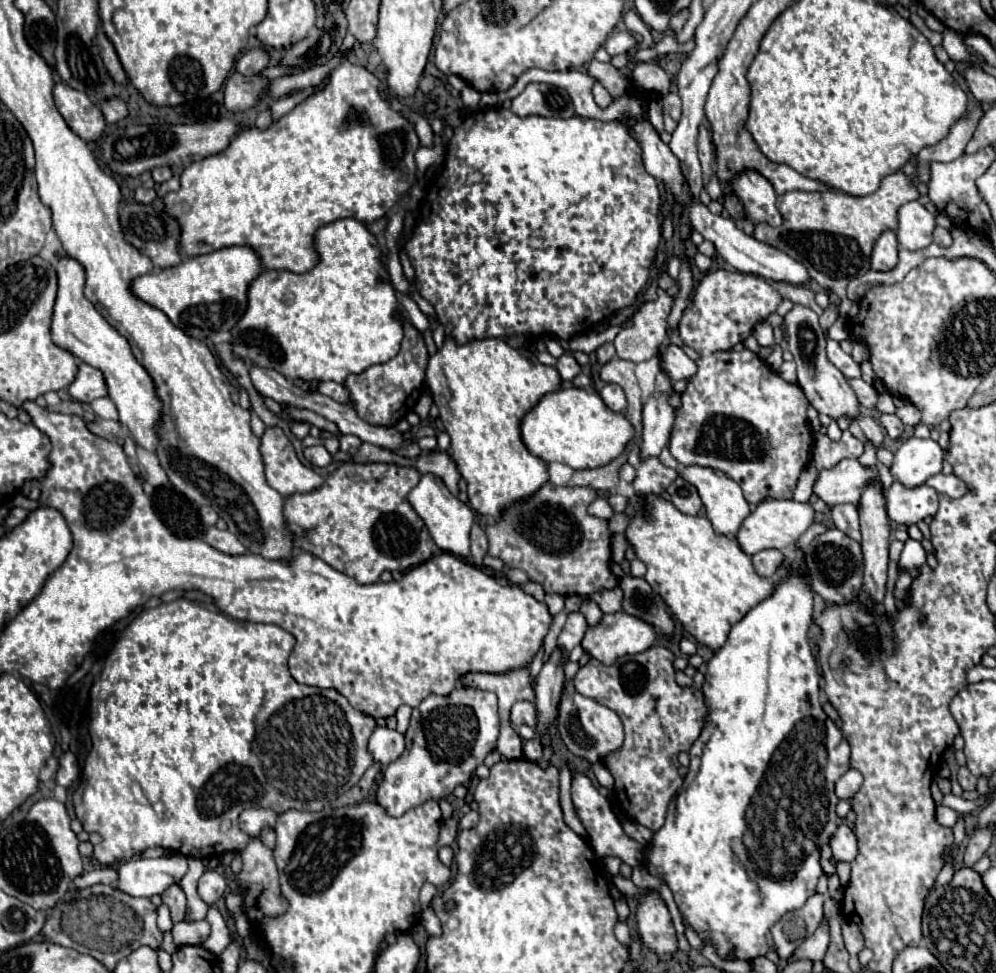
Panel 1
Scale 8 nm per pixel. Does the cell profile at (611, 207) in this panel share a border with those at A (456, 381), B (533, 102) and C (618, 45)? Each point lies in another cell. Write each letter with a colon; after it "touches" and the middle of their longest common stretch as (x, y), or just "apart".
A: touches (473, 339)
B: touches (540, 115)
C: apart

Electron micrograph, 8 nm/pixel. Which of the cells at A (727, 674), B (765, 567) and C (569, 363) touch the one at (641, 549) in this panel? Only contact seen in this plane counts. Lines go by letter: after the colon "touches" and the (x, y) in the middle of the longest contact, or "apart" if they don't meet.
A: touches (745, 614)
B: touches (756, 572)
C: apart

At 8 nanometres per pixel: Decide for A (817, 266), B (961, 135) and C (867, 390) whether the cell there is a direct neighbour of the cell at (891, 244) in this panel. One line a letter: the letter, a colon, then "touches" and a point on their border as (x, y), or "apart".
A: touches (875, 241)
B: apart
C: apart

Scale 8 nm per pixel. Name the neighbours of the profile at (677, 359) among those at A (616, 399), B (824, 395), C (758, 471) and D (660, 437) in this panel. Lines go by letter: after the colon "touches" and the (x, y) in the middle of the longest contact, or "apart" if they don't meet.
A: apart
B: apart
C: touches (695, 371)
D: touches (666, 375)

